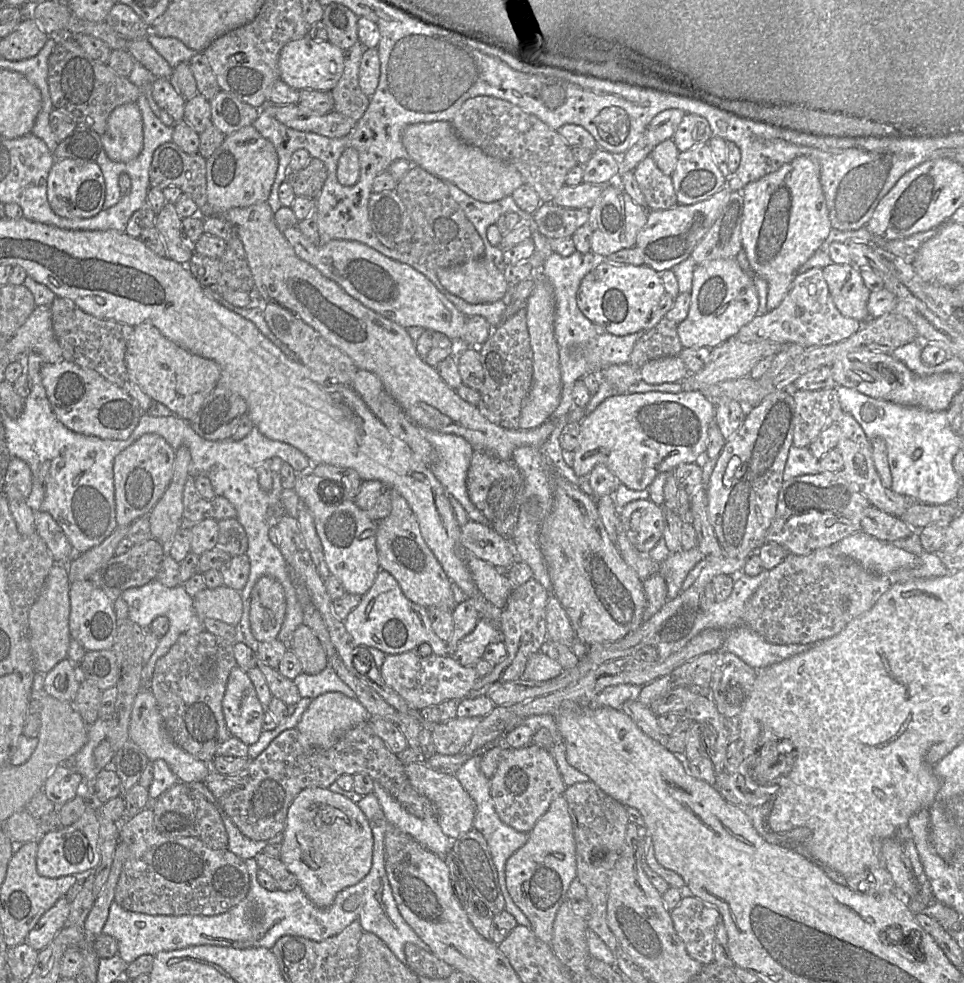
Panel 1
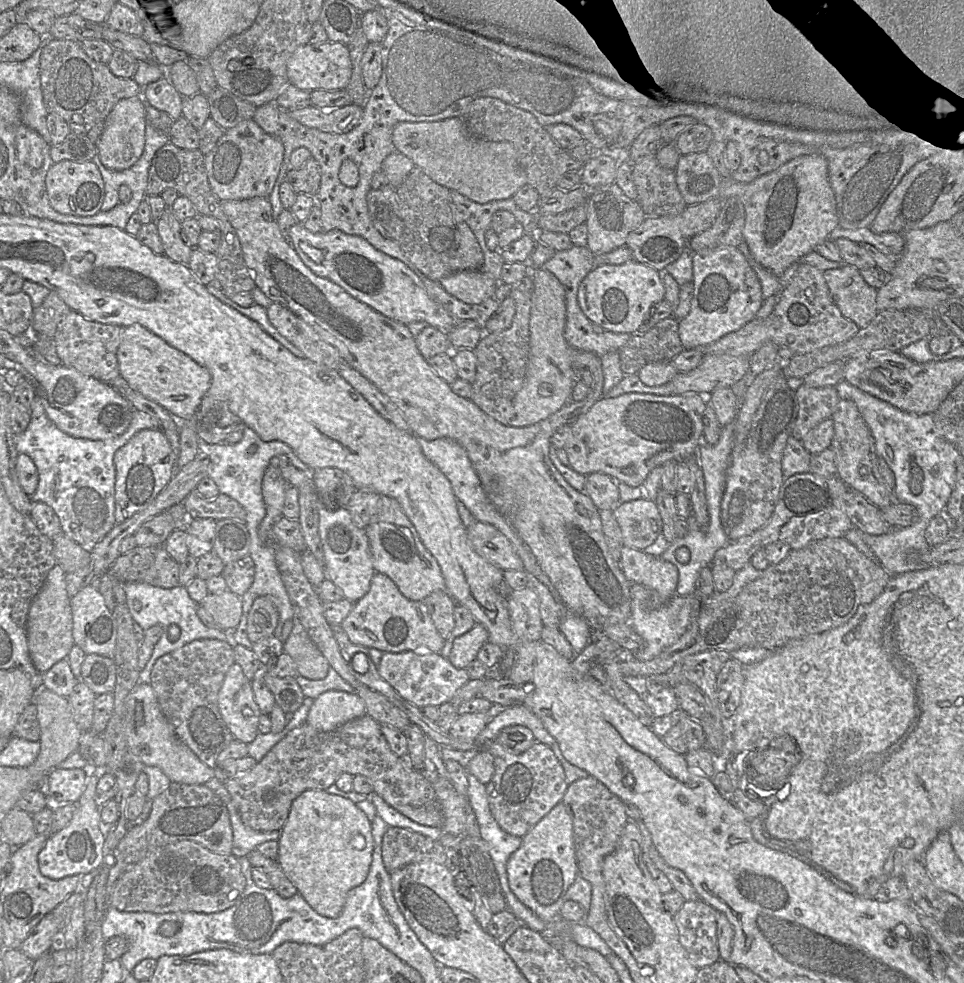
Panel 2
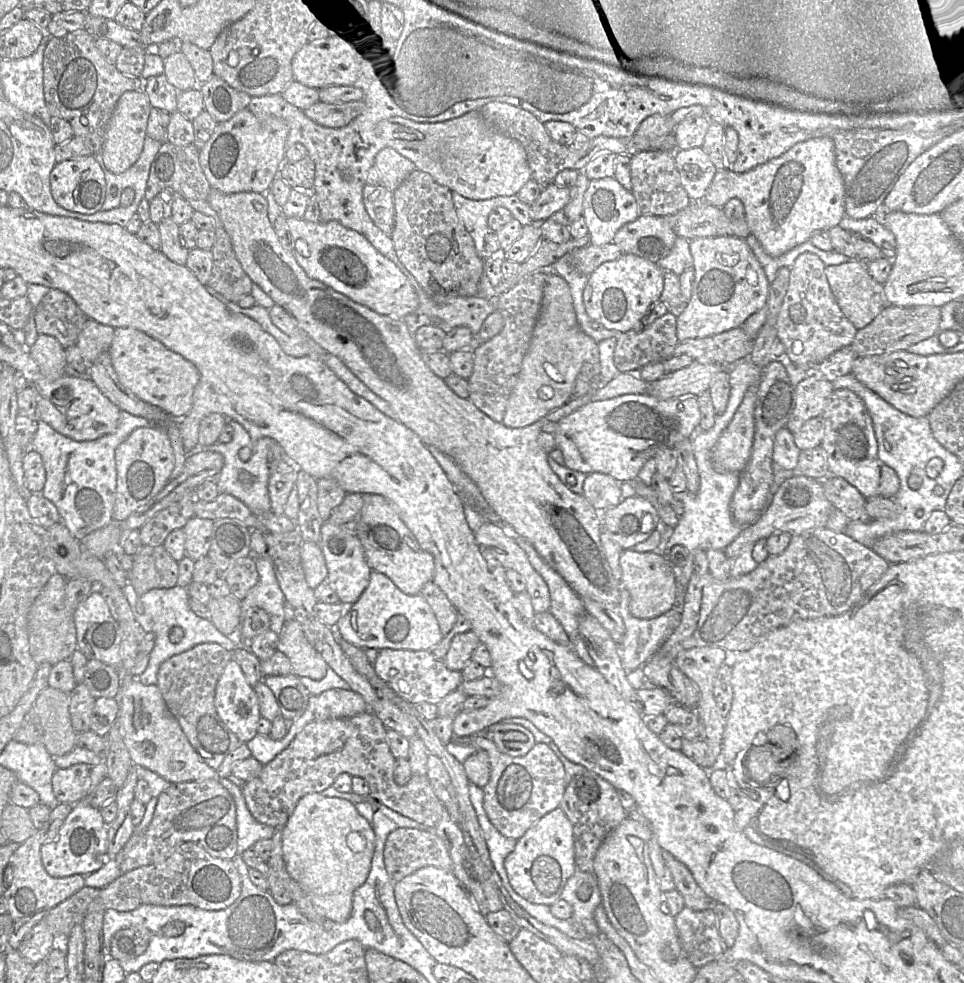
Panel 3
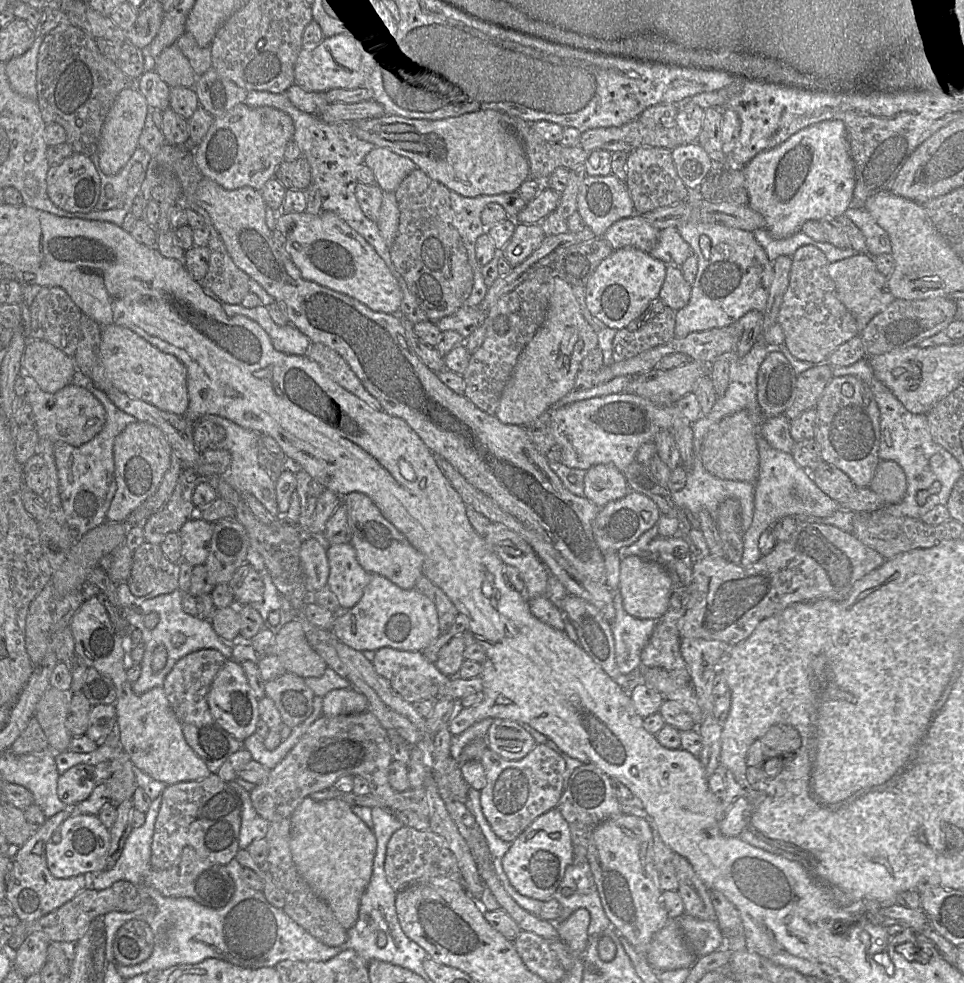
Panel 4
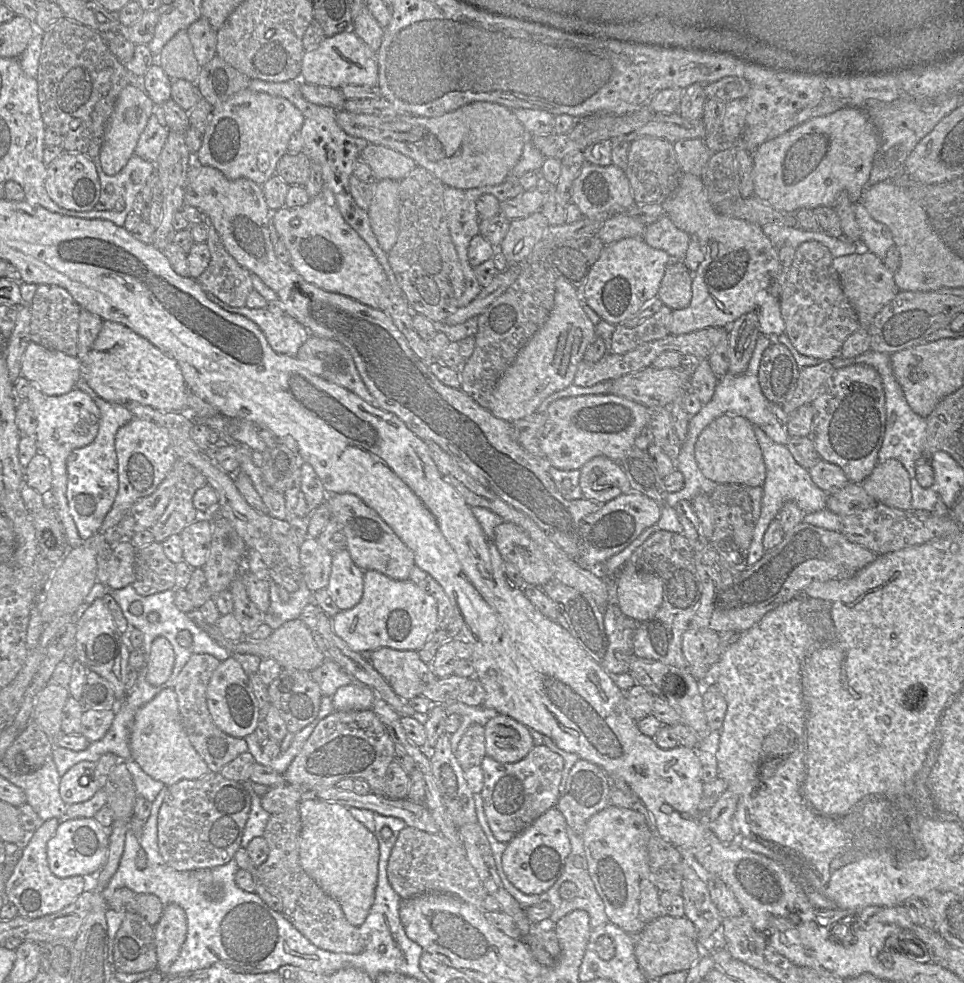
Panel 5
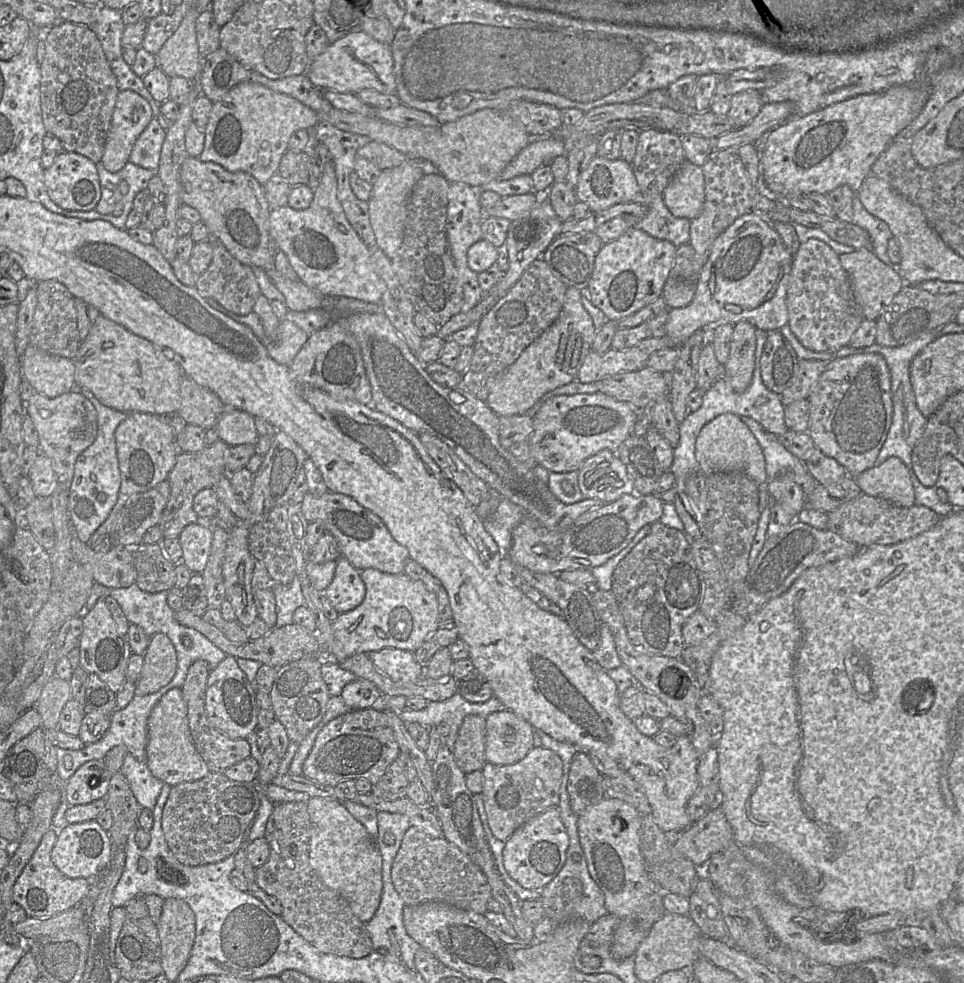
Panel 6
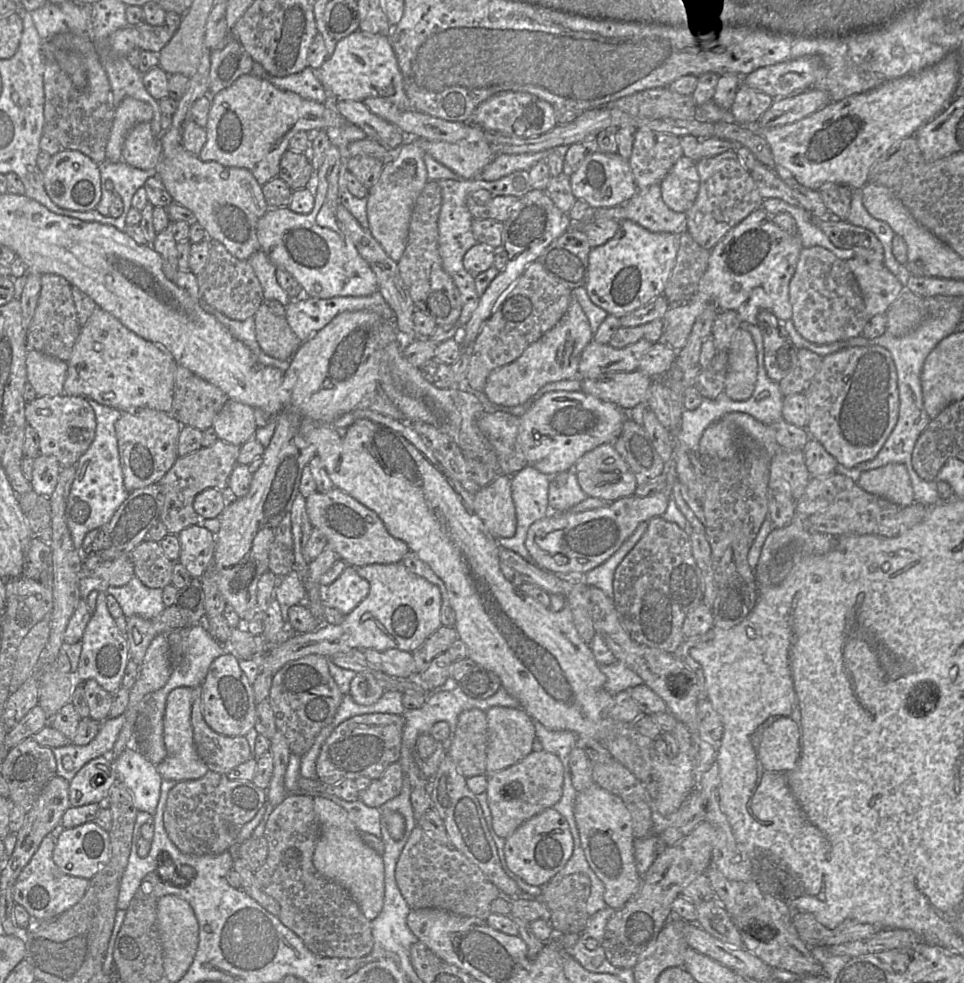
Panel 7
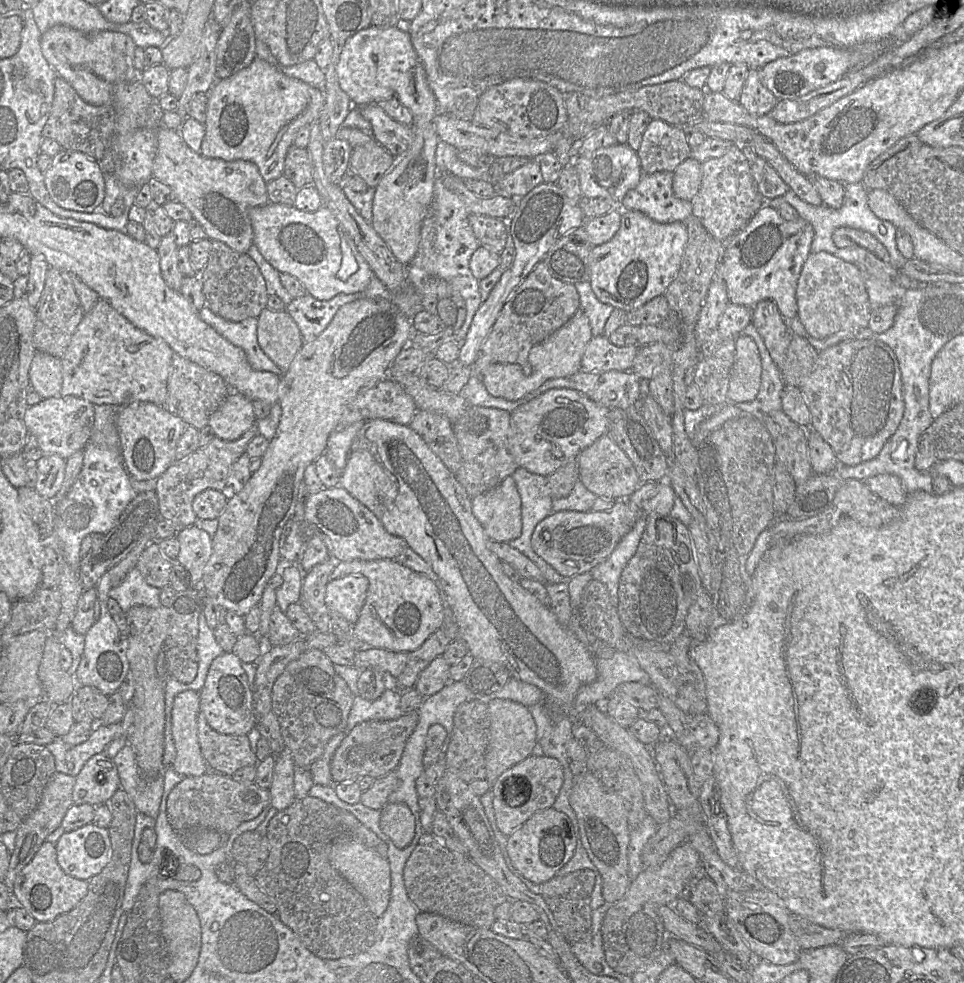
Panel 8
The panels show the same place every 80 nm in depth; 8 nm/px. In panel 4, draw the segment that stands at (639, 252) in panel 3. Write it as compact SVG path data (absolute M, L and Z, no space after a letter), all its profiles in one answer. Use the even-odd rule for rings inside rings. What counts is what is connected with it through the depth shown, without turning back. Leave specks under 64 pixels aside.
M640 214L615 221L604 233L603 238L613 250L634 247L650 253L658 242L659 231Z

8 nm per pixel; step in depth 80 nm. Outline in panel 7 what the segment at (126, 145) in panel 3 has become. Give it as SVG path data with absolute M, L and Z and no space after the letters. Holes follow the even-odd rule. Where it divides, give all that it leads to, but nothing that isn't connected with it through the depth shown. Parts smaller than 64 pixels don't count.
M132 97L124 98L116 107L113 125L106 146L106 160L122 161L122 148L129 131L139 123L150 122L153 111L149 104Z

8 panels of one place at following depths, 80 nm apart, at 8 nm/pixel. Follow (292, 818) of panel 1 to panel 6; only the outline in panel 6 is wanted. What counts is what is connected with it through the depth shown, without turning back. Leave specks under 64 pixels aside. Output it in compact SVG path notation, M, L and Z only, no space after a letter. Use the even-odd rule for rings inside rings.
M310 797L309 864L322 882L344 897L357 918L367 923L377 911L382 894L382 856L375 837L338 800Z

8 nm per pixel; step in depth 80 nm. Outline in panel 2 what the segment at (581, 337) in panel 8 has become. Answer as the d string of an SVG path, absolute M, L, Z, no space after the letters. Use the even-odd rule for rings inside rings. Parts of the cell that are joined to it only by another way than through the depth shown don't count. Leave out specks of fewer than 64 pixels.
M543 268L532 269L529 275L532 275L534 283L531 298L529 356L523 385L513 399L513 416L508 423L511 427L530 426L559 411L571 400L574 385L580 379L580 371L585 368L591 371L593 381L597 381L594 391L594 398L597 400L602 399L604 384L601 359L594 353L572 348L565 339L566 292L564 286L554 274Z

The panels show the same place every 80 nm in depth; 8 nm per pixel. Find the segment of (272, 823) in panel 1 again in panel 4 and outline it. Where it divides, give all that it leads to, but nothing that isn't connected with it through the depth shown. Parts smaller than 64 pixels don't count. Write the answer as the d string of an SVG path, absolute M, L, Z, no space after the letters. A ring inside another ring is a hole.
M370 711L358 714L321 716L308 728L298 743L270 770L266 781L250 791L256 812L269 822L290 817L310 794L326 790L342 776L360 776L367 780L370 793L391 811L411 810L429 819L424 787L398 792L389 783L389 766L393 761L387 730Z

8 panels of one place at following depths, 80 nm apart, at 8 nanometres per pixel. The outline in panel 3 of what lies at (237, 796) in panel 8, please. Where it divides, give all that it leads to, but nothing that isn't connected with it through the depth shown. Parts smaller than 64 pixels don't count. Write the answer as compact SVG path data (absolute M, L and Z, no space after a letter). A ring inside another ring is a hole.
M217 779L171 783L158 796L152 821L143 834L133 834L114 858L122 873L151 865L178 845L193 842L216 858L237 855L236 805Z

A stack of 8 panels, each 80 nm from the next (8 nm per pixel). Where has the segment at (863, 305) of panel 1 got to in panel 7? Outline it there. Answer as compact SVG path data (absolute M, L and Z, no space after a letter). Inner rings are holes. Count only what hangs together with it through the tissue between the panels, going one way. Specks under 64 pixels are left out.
M857 256L846 263L857 280L869 318L886 313L905 288L883 263L867 263Z

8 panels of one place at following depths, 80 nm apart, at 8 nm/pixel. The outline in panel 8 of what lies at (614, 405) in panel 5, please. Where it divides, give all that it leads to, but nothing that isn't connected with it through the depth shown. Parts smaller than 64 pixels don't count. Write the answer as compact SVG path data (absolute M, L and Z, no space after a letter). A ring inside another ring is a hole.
M570 388L550 389L510 413L509 452L519 467L533 474L547 477L608 431L609 408L602 406L580 392Z

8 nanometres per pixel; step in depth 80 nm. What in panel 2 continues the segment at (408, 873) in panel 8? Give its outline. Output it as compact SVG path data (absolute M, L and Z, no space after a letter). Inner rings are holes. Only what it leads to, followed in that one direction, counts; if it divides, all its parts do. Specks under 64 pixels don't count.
M390 826L383 836L382 858L389 873L422 861L441 865L446 865L447 861L445 849L438 840L394 826Z

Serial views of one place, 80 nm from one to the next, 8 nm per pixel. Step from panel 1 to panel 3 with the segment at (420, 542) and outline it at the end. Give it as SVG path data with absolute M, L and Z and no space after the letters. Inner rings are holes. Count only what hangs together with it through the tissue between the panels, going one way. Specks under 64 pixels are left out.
M363 493L363 507L361 518L357 525L357 537L359 538L365 553L368 566L372 571L385 574L405 594L419 594L423 585L432 581L435 571L433 556L423 550L413 533L401 520L392 503L379 494Z

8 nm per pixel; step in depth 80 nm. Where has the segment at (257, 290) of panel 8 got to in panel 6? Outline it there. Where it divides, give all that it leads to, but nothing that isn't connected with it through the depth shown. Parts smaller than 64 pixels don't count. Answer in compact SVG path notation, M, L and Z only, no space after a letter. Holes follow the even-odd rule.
M209 234L207 241L212 250L212 260L207 269L196 277L195 287L199 294L204 299L214 298L221 306L234 314L245 316L251 313L261 294L252 268L234 258L217 236Z

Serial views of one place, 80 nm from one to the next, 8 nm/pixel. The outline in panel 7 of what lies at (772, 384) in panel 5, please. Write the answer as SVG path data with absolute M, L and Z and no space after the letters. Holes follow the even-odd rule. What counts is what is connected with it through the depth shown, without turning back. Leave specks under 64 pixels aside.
M766 309L759 311L757 326L763 337L764 366L769 379L776 383L786 377L797 364L797 348L780 321Z

